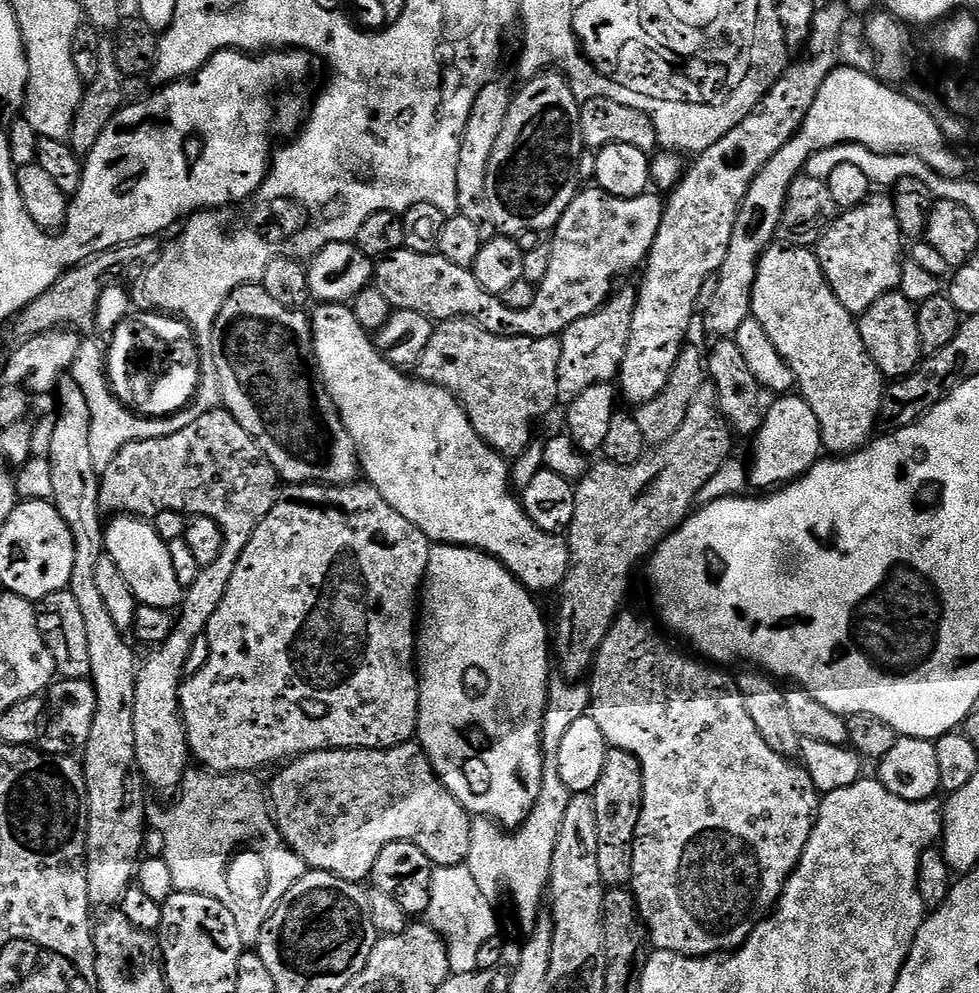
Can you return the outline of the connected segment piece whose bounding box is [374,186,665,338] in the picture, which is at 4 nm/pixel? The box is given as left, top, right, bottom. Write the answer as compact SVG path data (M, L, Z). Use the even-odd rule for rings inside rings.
M595 186L577 191L555 226L557 233L568 232L568 248L552 248L550 270L527 310L510 310L499 296L478 286L471 270L454 266L442 255L418 254L406 247L375 265L374 287L382 290L393 309L421 312L433 322L463 318L499 336L559 337L578 318L586 318L608 303L619 276L630 275L647 261L654 238L658 238L658 226L662 226L665 205L661 197L652 195L618 198Z

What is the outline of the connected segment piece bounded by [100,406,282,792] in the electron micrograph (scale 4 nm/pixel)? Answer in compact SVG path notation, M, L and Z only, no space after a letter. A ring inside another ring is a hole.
M217 406L208 413L202 414L201 417L195 419L190 426L183 426L182 430L169 431L167 434L161 434L156 438L149 440L132 441L128 445L122 446L118 450L118 454L114 456L114 460L110 466L107 466L105 472L100 477L100 506L105 513L111 514L127 514L130 516L138 516L141 518L154 518L162 510L174 510L175 512L183 512L188 516L205 516L206 518L214 518L214 522L218 522L218 526L222 530L224 542L222 544L222 554L218 554L218 559L214 561L214 566L206 566L201 568L198 578L194 578L194 582L185 591L183 600L178 605L178 615L175 617L170 632L170 638L166 638L166 642L162 642L153 652L153 656L143 657L142 663L139 665L136 673L136 689L134 690L134 750L136 751L136 761L140 767L140 774L144 778L144 783L149 789L157 788L160 792L168 792L179 789L184 772L190 766L190 753L188 750L188 735L186 734L186 726L184 719L180 713L180 685L186 676L186 660L190 658L190 646L194 646L194 642L198 642L200 636L205 635L208 631L208 623L214 614L214 610L218 610L218 606L222 606L222 598L226 598L226 586L230 586L230 578L234 578L234 566L238 566L238 558L242 558L242 550L246 550L246 542L250 542L250 538L254 538L254 530L258 530L258 526L262 522L262 518L266 518L266 514L270 514L270 510L276 504L276 499L280 497L282 491L282 481L280 475L274 470L274 466L270 462L270 458L266 458L266 454L258 446L258 442L254 442L254 438L250 438L250 434L246 434L246 430L242 430L242 426L234 417L228 413L227 408Z

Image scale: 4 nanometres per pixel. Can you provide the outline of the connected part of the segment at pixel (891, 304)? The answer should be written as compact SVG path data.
M897 290L882 294L882 298L878 298L878 302L874 302L874 306L858 318L862 346L866 346L870 358L874 358L874 366L878 366L880 373L889 381L898 381L920 367L922 353L918 342L916 310L917 305Z

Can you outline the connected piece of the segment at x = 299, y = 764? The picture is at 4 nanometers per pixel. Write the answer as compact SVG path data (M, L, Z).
M419 742L393 748L337 748L308 752L285 763L280 770L272 780L272 792L270 788L274 819L289 848L304 859L309 869L364 882L371 877L374 862L378 862L382 850L394 842L410 842L418 846L437 868L458 867L468 859L473 817L440 781Z

